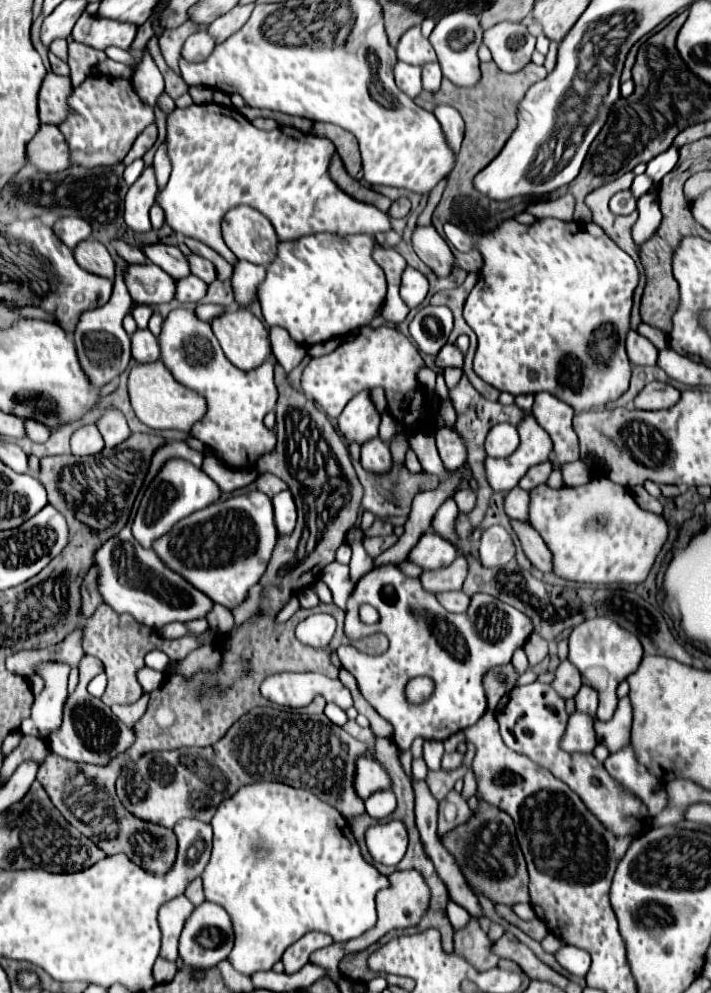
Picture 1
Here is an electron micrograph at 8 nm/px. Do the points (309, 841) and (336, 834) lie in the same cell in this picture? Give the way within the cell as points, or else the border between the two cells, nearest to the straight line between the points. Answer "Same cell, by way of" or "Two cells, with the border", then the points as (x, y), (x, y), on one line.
Same cell, by way of (320, 832)

